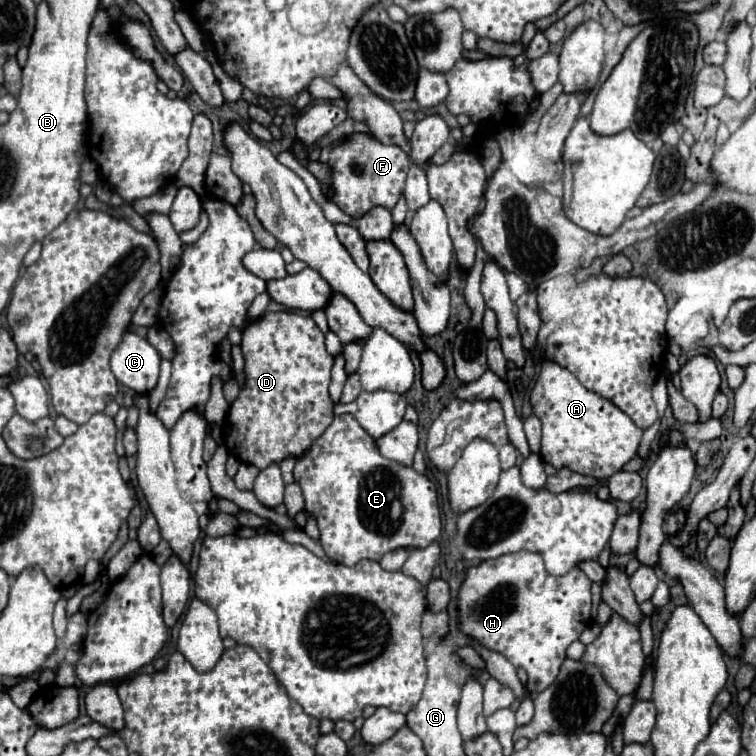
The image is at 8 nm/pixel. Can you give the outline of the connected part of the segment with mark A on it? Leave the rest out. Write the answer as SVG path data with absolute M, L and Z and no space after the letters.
M536 293L520 295L516 307L524 349L532 353L532 359L536 359L536 363L542 363L540 377L530 393L532 413L542 421L542 459L554 469L568 467L576 473L592 475L598 479L612 477L636 455L642 439L642 429L638 429L632 419L612 401L594 391L588 391L568 369L560 367L544 355L544 349L538 343L542 319Z

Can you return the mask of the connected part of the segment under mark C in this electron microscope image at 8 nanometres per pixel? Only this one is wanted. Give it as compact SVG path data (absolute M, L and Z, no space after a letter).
M128 331L120 347L110 357L114 377L134 389L138 395L150 395L160 375L160 353L148 343L148 339Z

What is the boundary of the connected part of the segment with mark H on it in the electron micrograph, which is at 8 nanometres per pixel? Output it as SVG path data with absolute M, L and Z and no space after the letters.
M526 549L486 559L466 571L460 587L460 629L470 639L502 653L514 667L522 667L528 673L526 689L540 693L560 673L568 645L592 621L590 585L592 581L580 569L572 569L562 577L550 575L542 557Z

